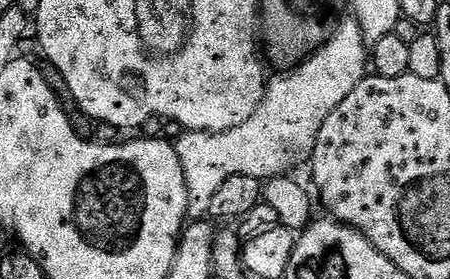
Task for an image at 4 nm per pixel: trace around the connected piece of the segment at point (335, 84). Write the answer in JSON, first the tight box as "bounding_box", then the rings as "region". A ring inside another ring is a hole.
{"bounding_box":[174,17,369,221],"region":[[[354,17],[344,18],[333,33],[333,37],[317,53],[310,55],[304,63],[291,71],[275,73],[267,80],[267,92],[263,94],[261,105],[257,105],[257,113],[245,121],[245,125],[237,125],[237,129],[228,131],[189,131],[184,130],[180,139],[174,140],[175,152],[181,161],[181,169],[185,173],[187,186],[187,217],[191,221],[203,221],[209,216],[209,205],[217,188],[229,181],[229,177],[253,177],[266,181],[294,172],[298,163],[306,164],[313,153],[313,145],[317,145],[317,133],[321,133],[321,125],[329,118],[329,113],[357,89],[361,80],[369,74],[369,44],[363,36],[363,30]]]}

